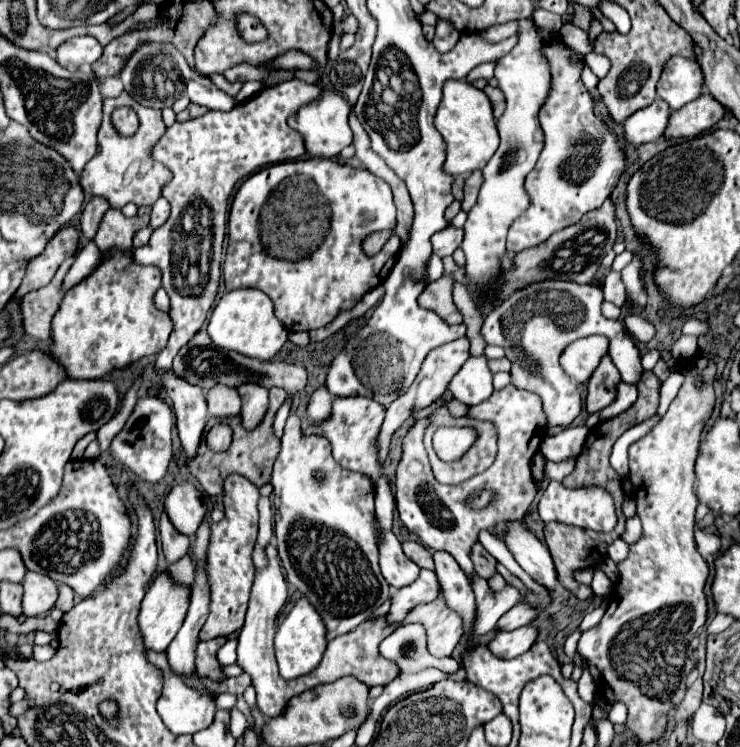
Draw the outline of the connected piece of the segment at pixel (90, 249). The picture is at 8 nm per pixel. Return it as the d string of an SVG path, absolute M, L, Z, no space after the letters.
M87 242L87 244L77 252L75 262L73 262L73 266L69 268L69 272L67 272L65 280L63 280L63 288L61 288L61 290L63 290L63 292L69 290L69 288L73 286L73 282L77 284L77 282L81 282L85 276L89 276L89 272L95 270L95 266L99 264L99 260L101 260L99 248L97 248L93 242Z

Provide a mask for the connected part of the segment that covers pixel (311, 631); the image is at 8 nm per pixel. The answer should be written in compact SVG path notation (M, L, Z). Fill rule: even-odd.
M301 596L297 604L293 606L293 610L287 614L287 618L281 622L275 634L275 658L279 664L279 674L285 680L295 680L303 674L309 674L321 662L325 646L327 646L325 624L321 616L317 614L317 610L307 602L307 598Z

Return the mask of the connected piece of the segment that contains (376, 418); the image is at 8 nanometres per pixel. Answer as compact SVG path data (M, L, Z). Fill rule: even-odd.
M347 396L347 398L333 398L331 416L323 422L317 422L317 430L325 436L333 448L333 458L347 470L367 474L375 484L381 476L381 468L377 464L377 454L373 450L375 436L383 422L385 408L377 404L377 400L365 400L363 396Z

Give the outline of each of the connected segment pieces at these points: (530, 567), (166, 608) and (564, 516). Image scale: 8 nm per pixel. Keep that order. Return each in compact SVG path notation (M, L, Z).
M509 522L509 530L505 536L505 544L519 562L519 566L541 586L547 588L547 592L555 594L557 572L551 560L551 554L545 544L541 544L533 532L529 532L521 522Z
M167 568L155 576L155 580L151 582L151 586L143 598L141 612L139 612L139 628L143 634L145 648L155 650L155 652L167 650L169 642L175 638L177 630L181 628L181 624L185 620L185 612L189 610L189 600L191 600L189 592L191 592L191 586L173 580L173 576L169 576Z
M551 480L539 500L539 516L543 522L565 522L573 526L587 526L595 532L613 532L617 526L615 502L605 488L565 488L561 482Z

